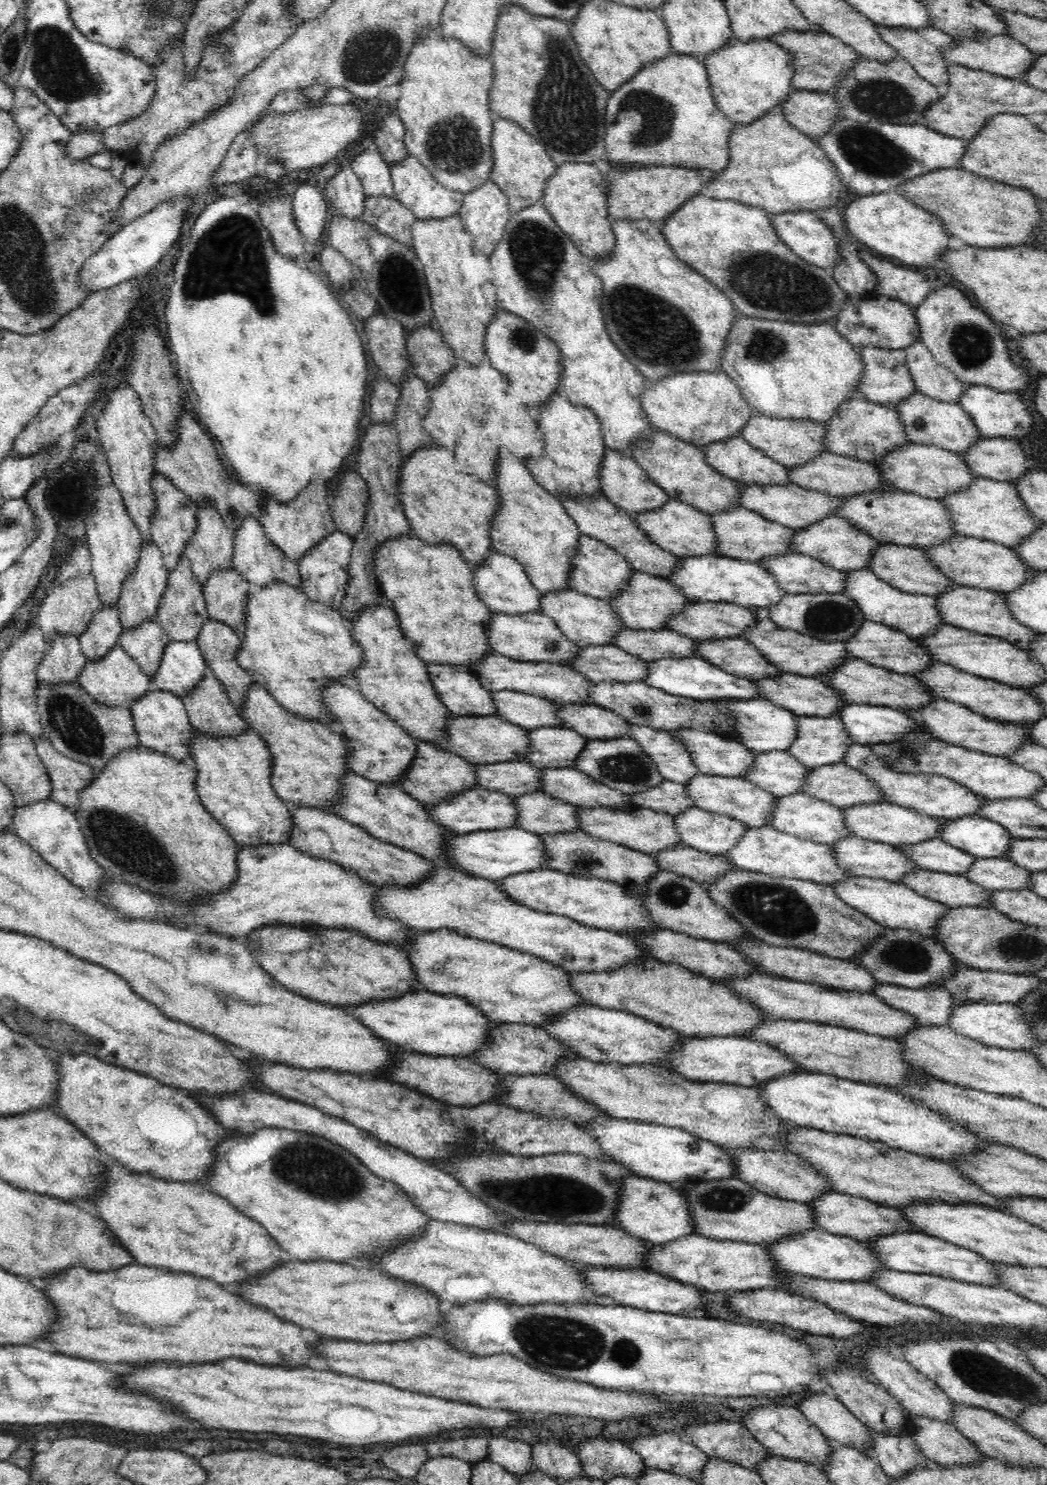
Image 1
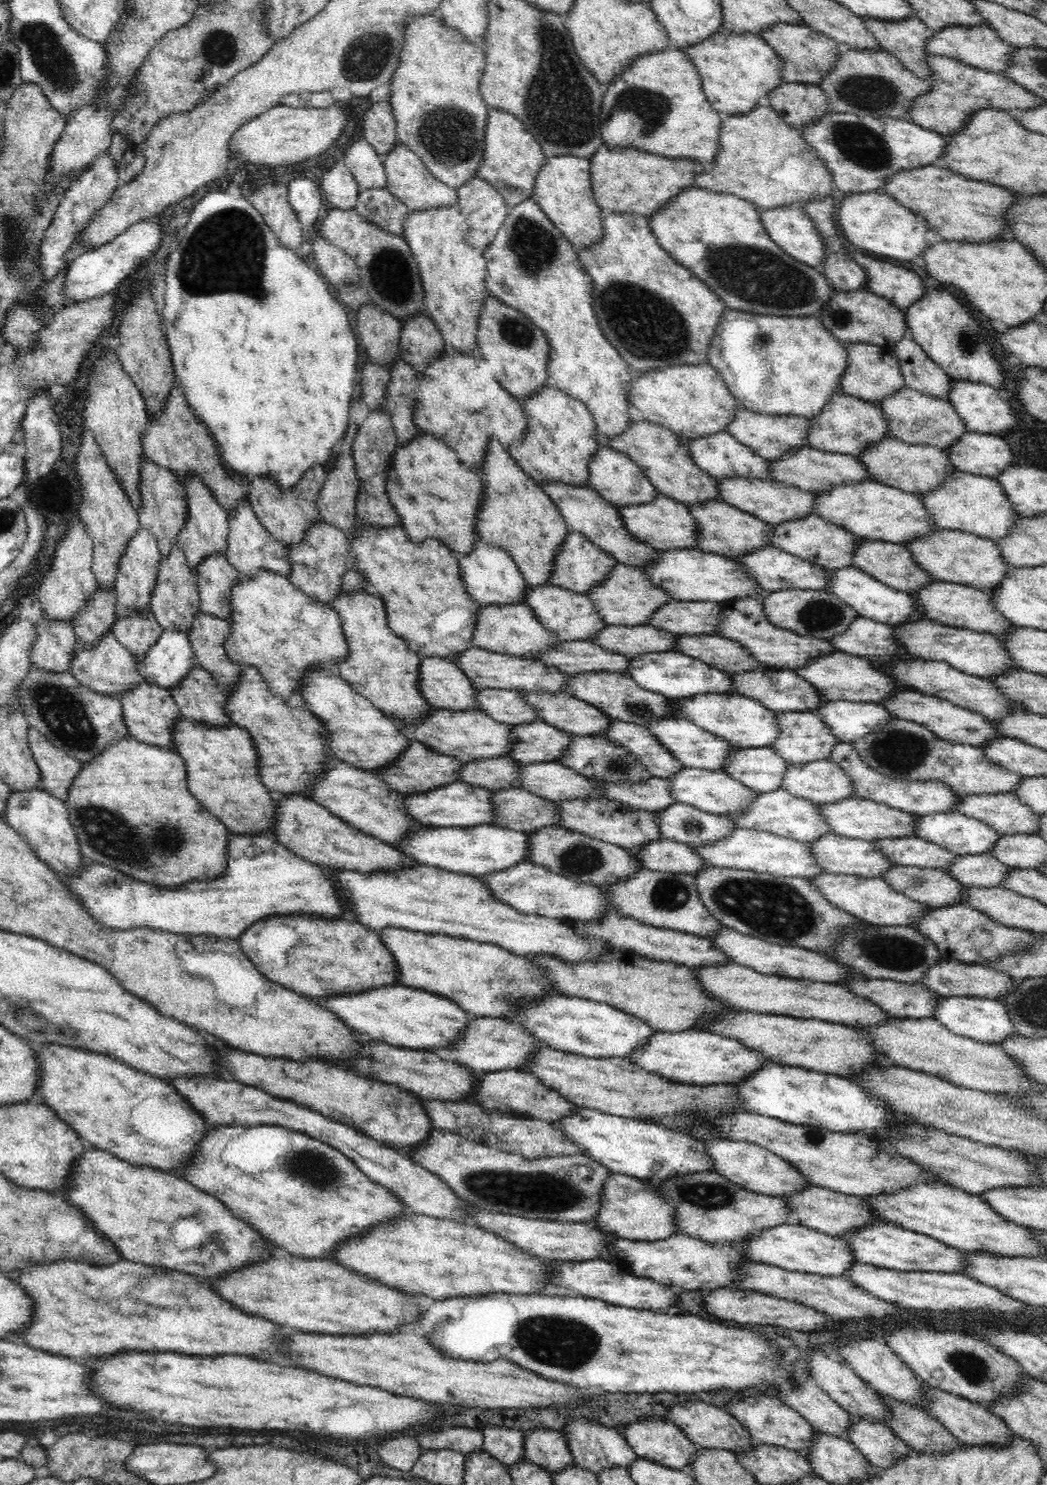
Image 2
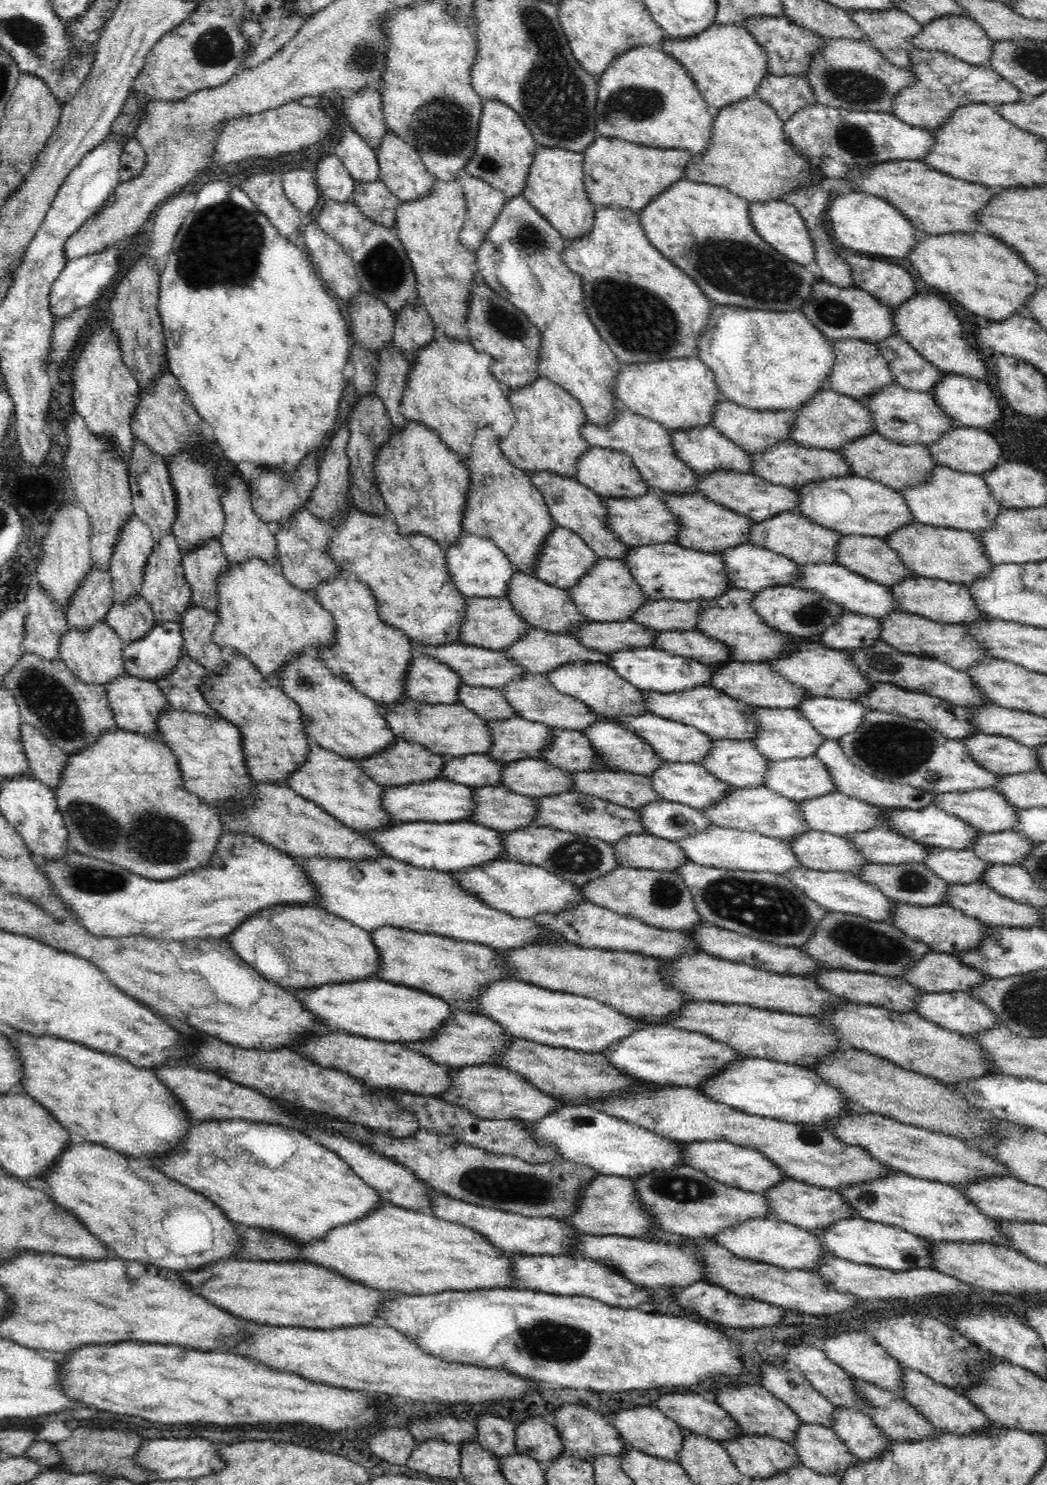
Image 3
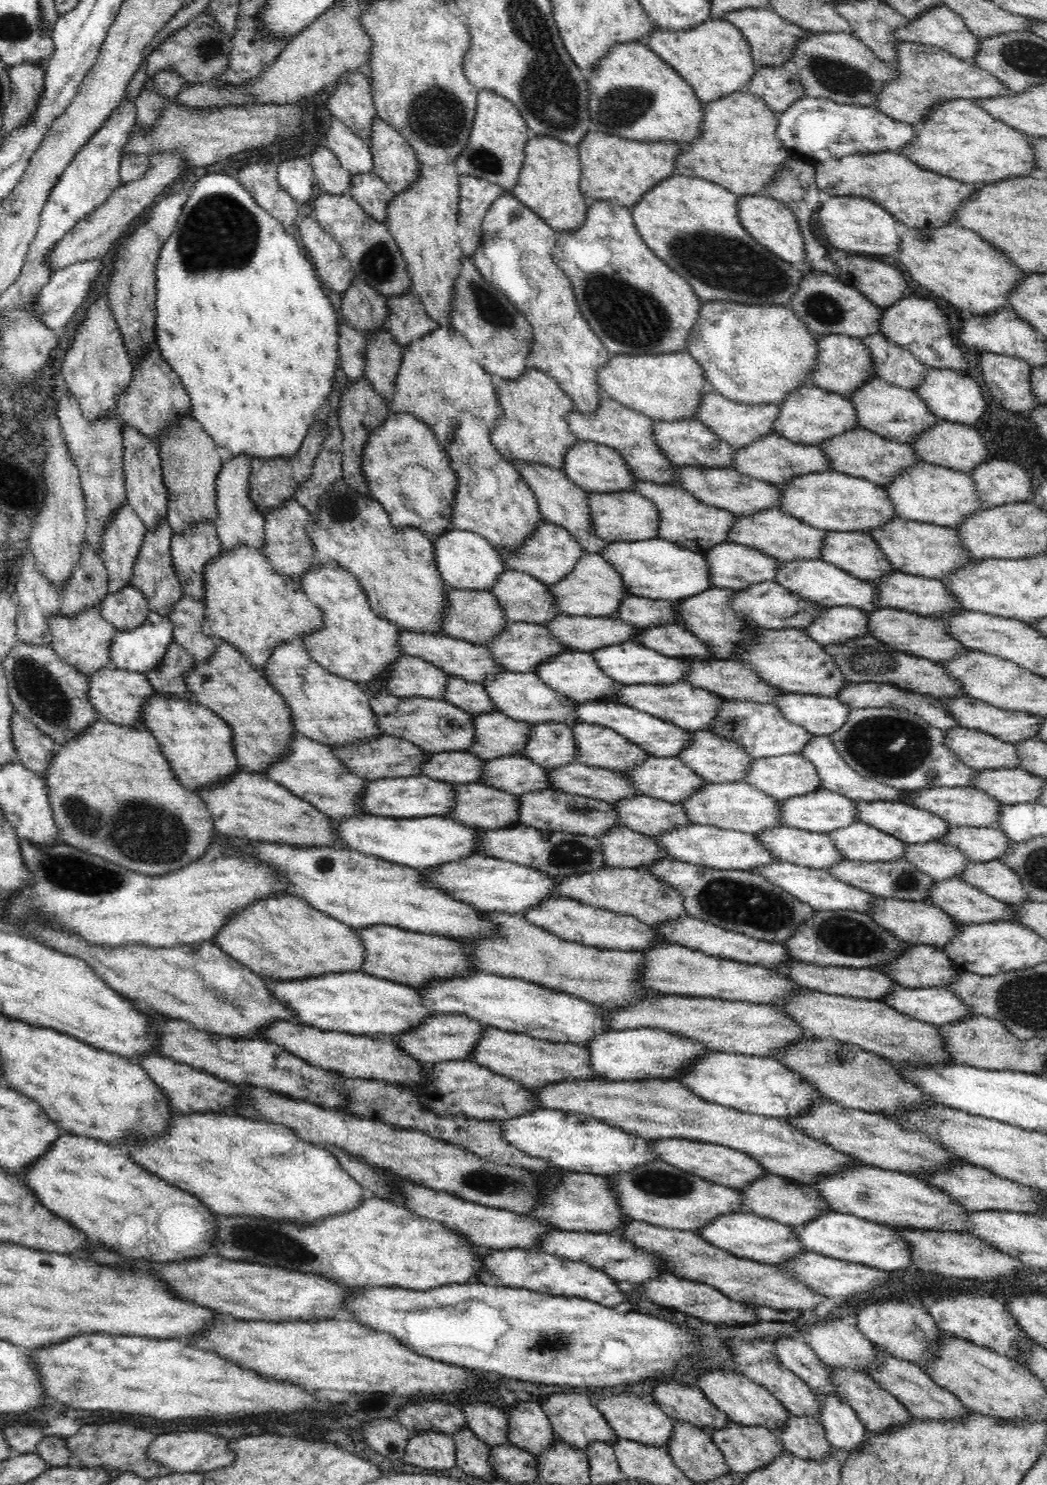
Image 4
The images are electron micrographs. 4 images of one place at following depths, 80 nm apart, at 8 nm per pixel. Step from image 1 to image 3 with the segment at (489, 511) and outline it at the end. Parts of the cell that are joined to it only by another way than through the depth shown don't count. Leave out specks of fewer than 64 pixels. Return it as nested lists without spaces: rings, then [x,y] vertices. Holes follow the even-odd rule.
[[[407,420],[406,428],[394,430],[390,440],[375,452],[374,474],[377,487],[386,502],[391,519],[398,525],[400,534],[422,534],[433,538],[442,548],[453,545],[462,533],[463,515],[466,512],[466,494],[470,475],[458,453],[448,449],[429,428]]]

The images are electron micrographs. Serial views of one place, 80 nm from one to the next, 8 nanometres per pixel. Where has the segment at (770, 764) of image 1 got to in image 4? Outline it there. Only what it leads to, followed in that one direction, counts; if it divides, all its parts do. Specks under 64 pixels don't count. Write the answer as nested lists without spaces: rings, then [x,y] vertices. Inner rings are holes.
[[[688,730],[691,733],[691,741],[676,756],[688,768],[691,768],[698,776],[701,776],[706,782],[736,782],[743,781],[743,776],[747,768],[754,760],[743,746],[730,740],[724,740],[710,731],[706,730]]]

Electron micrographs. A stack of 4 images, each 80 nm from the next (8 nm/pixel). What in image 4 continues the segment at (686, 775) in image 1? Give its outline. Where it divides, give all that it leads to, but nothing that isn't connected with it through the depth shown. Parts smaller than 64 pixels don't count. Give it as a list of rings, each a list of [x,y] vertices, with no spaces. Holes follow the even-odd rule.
[[[576,723],[571,726],[571,733],[574,735],[575,760],[580,764],[622,772],[650,756],[607,726]]]

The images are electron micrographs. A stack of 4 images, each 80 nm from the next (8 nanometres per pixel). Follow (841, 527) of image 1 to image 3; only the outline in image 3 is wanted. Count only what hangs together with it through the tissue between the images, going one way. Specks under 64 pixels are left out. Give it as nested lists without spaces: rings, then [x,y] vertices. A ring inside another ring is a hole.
[[[785,512],[776,514],[770,520],[757,522],[747,532],[747,542],[753,545],[764,546],[773,550],[776,554],[783,554],[786,558],[797,562],[797,564],[826,564],[837,563],[835,557],[835,544],[844,535],[836,530],[820,526],[812,520],[798,514],[797,512]]]

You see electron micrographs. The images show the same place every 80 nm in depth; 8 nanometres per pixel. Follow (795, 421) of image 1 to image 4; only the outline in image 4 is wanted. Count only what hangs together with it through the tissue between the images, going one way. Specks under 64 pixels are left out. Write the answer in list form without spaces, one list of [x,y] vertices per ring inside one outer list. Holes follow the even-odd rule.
[[[708,392],[702,396],[695,419],[706,424],[706,427],[714,432],[716,437],[720,437],[732,448],[740,449],[774,433],[774,423],[778,414],[780,414],[780,409],[776,404],[743,404],[727,400],[717,392],[712,392],[712,394]]]

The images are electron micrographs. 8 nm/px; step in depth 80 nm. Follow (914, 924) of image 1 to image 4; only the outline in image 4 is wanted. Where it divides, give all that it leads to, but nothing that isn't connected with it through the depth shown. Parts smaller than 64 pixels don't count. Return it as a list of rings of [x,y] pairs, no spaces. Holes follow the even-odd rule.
[[[776,862],[776,864],[764,865],[764,868],[754,868],[752,872],[762,875],[766,881],[780,887],[780,889],[784,889],[786,893],[790,893],[794,898],[806,902],[806,905],[810,905],[816,911],[852,910],[869,915],[874,910],[874,902],[871,900],[871,896],[874,894],[858,888],[854,889],[852,885],[832,877],[826,869],[808,868],[792,862]]]

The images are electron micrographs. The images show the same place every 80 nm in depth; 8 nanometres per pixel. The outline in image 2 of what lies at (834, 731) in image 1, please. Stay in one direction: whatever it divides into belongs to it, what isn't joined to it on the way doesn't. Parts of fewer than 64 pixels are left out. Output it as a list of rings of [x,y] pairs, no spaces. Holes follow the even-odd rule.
[[[775,711],[779,735],[769,746],[786,762],[802,764],[829,758],[829,752],[840,741],[810,711]]]

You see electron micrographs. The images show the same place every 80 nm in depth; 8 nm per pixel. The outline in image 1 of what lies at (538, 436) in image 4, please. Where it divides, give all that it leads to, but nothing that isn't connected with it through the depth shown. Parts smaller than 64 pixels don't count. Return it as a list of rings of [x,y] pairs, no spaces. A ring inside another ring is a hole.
[[[554,396],[533,411],[544,437],[541,455],[524,457],[523,463],[540,486],[556,498],[592,498],[604,496],[599,481],[599,466],[606,444],[598,417],[584,406],[576,406],[563,396]]]

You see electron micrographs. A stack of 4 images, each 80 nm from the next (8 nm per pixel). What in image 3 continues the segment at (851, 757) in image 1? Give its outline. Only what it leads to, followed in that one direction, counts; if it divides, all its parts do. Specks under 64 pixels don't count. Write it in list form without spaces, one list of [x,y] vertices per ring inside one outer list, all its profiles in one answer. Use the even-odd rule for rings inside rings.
[[[826,739],[815,752],[815,757],[825,764],[835,788],[846,796],[857,798],[862,802],[868,802],[876,806],[902,807],[908,809],[925,809],[928,805],[933,805],[934,792],[920,790],[918,787],[908,786],[906,784],[894,784],[890,781],[884,781],[880,778],[874,778],[874,775],[864,772],[858,768],[844,754],[837,739]]]

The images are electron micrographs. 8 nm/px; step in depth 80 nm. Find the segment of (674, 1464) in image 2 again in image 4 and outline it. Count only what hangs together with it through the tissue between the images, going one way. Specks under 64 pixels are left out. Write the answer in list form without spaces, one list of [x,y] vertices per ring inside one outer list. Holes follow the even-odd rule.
[[[624,1392],[623,1394],[602,1396],[600,1402],[596,1402],[595,1408],[602,1413],[618,1437],[654,1447],[664,1447],[667,1450],[667,1442],[673,1431],[673,1419],[652,1400],[647,1401],[639,1398],[636,1394]]]

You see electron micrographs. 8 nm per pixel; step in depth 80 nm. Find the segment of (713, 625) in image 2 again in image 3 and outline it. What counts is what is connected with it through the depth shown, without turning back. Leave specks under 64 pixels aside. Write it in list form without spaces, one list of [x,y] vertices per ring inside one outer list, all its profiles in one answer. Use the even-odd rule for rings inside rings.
[[[653,600],[640,605],[630,621],[656,631],[697,630],[701,601]]]

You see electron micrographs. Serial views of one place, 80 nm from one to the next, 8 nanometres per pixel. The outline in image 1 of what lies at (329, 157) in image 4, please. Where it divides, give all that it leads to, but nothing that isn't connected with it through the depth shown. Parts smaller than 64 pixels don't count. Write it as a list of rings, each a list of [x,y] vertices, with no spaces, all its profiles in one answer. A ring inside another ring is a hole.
[[[351,165],[339,169],[338,173],[328,180],[324,191],[329,203],[341,212],[338,215],[361,218],[366,194]]]

